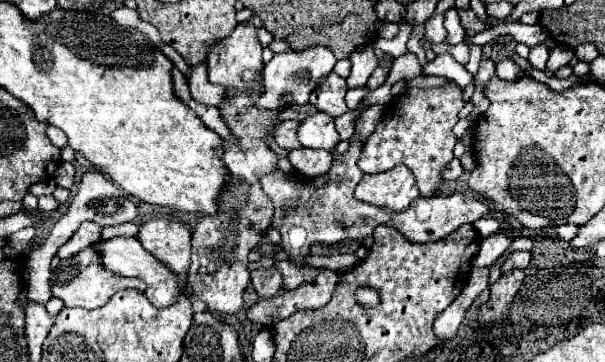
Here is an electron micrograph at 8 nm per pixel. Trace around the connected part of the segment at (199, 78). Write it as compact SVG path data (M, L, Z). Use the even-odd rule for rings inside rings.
M207 64L191 66L191 72L187 76L187 84L189 84L191 96L197 102L201 102L205 106L219 106L223 102L225 88L223 86L213 86L207 80Z

